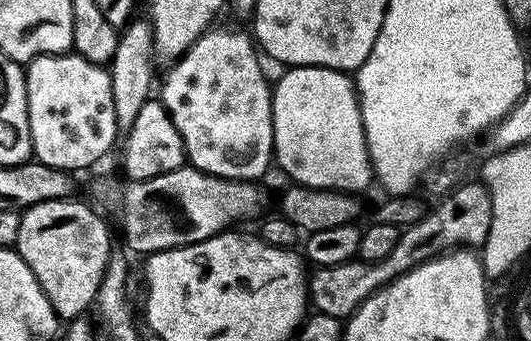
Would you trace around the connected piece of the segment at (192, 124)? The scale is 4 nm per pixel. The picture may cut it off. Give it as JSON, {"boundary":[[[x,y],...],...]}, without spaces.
{"boundary":[[[212,25],[192,42],[183,55],[171,64],[172,67],[164,75],[164,84],[159,84],[158,98],[164,104],[166,113],[170,117],[170,121],[174,123],[174,129],[178,131],[184,146],[184,153],[187,162],[191,166],[198,168],[202,173],[213,175],[214,177],[222,177],[223,179],[246,179],[249,181],[263,180],[263,175],[267,173],[268,166],[271,168],[274,163],[274,152],[272,142],[274,141],[274,125],[272,124],[272,87],[270,79],[264,76],[264,67],[260,64],[261,56],[258,54],[257,44],[254,42],[253,36],[247,30],[235,31],[232,27],[218,27]]]}

